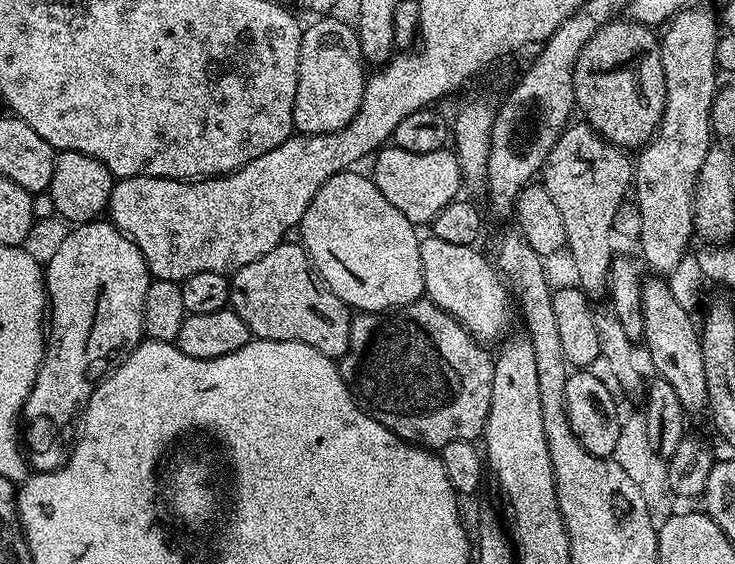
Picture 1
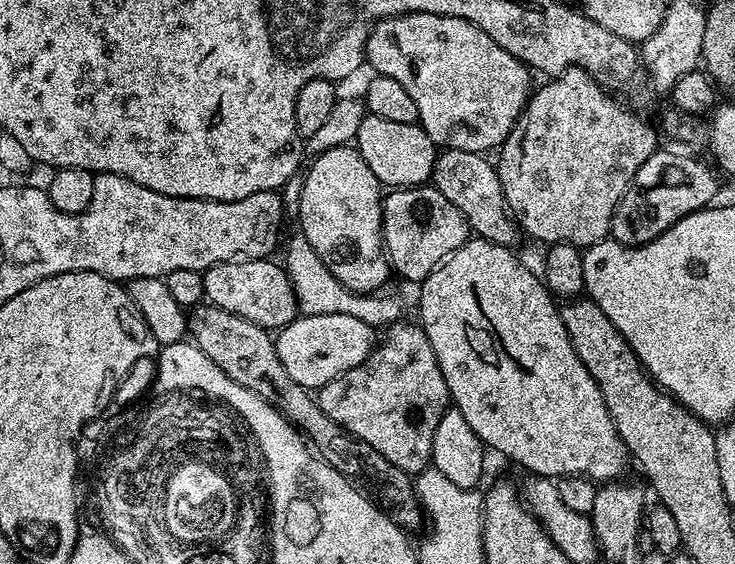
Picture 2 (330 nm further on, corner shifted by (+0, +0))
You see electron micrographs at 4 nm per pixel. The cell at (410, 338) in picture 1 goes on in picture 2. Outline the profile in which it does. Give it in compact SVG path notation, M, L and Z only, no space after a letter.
M416 322L404 323L387 325L385 332L388 333L385 336L383 333L382 339L362 363L354 366L354 370L346 370L346 374L322 385L318 390L318 403L328 417L358 438L370 442L370 446L374 446L382 458L394 462L398 470L419 474L432 463L434 430L438 430L442 414L450 407L450 397L446 378L442 378L438 358L434 358L434 350L424 329Z

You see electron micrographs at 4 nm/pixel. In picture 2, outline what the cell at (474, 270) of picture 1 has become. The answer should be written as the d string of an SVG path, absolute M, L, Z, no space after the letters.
M469 238L419 285L418 323L434 350L434 358L438 358L451 403L470 422L485 449L501 452L506 459L521 464L525 473L615 481L619 477L616 475L630 464L630 457L610 418L610 410L606 410L602 390L598 390L578 354L574 354L557 301L545 288L543 279L537 273L535 276L512 251L503 244Z

